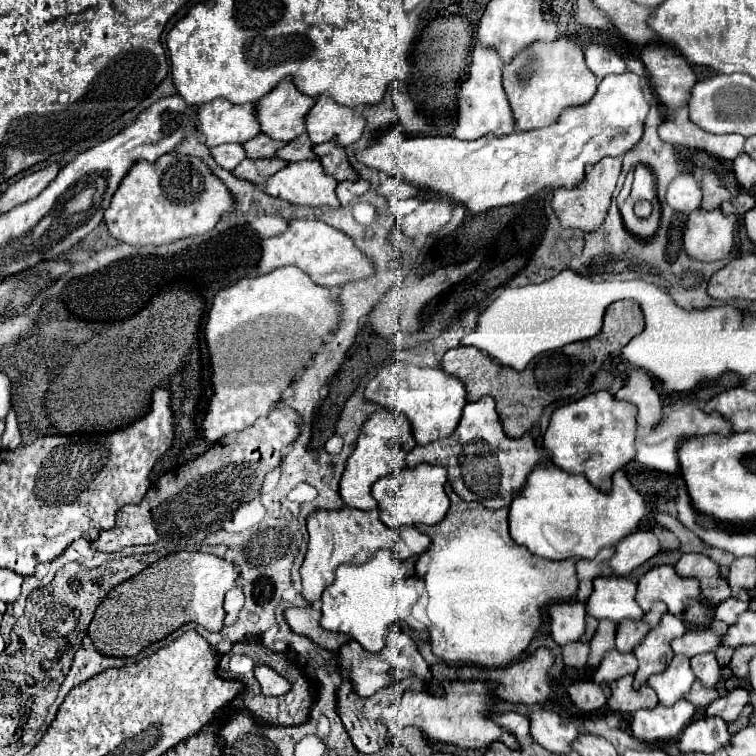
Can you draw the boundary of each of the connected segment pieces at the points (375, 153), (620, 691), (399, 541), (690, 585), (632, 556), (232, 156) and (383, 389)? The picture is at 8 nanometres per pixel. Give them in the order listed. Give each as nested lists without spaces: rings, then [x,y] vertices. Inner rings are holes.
[[[624,72],[624,74],[606,76],[598,86],[596,96],[586,106],[564,110],[558,122],[546,128],[538,128],[530,132],[512,132],[506,136],[488,134],[484,138],[468,142],[468,140],[458,140],[454,136],[406,136],[398,130],[396,124],[384,136],[372,142],[368,148],[356,150],[354,156],[368,168],[396,176],[416,188],[428,188],[436,194],[450,196],[452,200],[462,204],[470,214],[482,214],[490,208],[518,204],[538,194],[542,188],[578,186],[584,178],[586,164],[596,164],[604,156],[622,156],[642,138],[646,116],[648,116],[648,102],[644,100],[640,78],[634,72]]]
[[[626,676],[610,684],[612,696],[608,700],[608,706],[614,712],[636,712],[636,710],[652,708],[654,704],[658,704],[658,698],[648,684],[644,684],[640,690],[634,690],[632,680],[634,680],[632,676]]]
[[[338,508],[338,510],[314,510],[308,514],[308,550],[304,564],[300,568],[302,576],[302,598],[308,604],[320,600],[320,594],[332,582],[332,574],[340,564],[364,564],[368,562],[378,550],[388,548],[394,552],[398,562],[408,560],[410,556],[418,556],[428,550],[430,538],[418,532],[414,526],[402,526],[392,530],[390,526],[380,522],[380,510],[356,510],[356,508]]]
[[[656,566],[646,572],[638,582],[636,602],[646,612],[652,602],[660,600],[668,606],[670,614],[680,616],[684,612],[684,604],[690,598],[698,598],[700,588],[694,578],[682,578],[674,572],[672,566]]]
[[[638,530],[618,542],[614,556],[610,558],[610,568],[616,576],[628,576],[634,568],[656,556],[660,550],[658,538],[650,530]]]
[[[220,144],[210,148],[210,154],[216,164],[226,170],[234,170],[244,160],[244,148],[240,144]]]
[[[394,362],[382,368],[366,386],[364,396],[368,402],[402,414],[402,418],[410,422],[414,440],[420,446],[436,442],[440,438],[448,438],[456,430],[462,408],[466,406],[466,390],[456,376],[440,368],[420,368],[408,362]]]

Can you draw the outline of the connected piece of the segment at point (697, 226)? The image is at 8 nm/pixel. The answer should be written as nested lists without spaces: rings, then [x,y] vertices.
[[[694,210],[688,216],[686,228],[684,228],[684,248],[690,258],[702,260],[702,262],[714,262],[722,260],[730,254],[734,246],[734,224],[736,216],[734,214],[722,214],[722,210]]]

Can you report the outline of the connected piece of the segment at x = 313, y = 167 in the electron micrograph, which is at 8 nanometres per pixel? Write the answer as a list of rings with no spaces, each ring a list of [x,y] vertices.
[[[318,160],[292,162],[266,180],[264,192],[302,206],[340,206],[336,198],[336,180],[330,178]]]

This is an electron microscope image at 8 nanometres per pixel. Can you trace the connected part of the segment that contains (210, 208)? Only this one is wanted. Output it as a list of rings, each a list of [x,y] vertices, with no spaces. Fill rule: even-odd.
[[[178,152],[162,154],[158,162],[136,162],[104,212],[108,232],[126,244],[162,246],[178,238],[210,232],[222,212],[234,208],[228,188],[206,168],[204,162]]]

